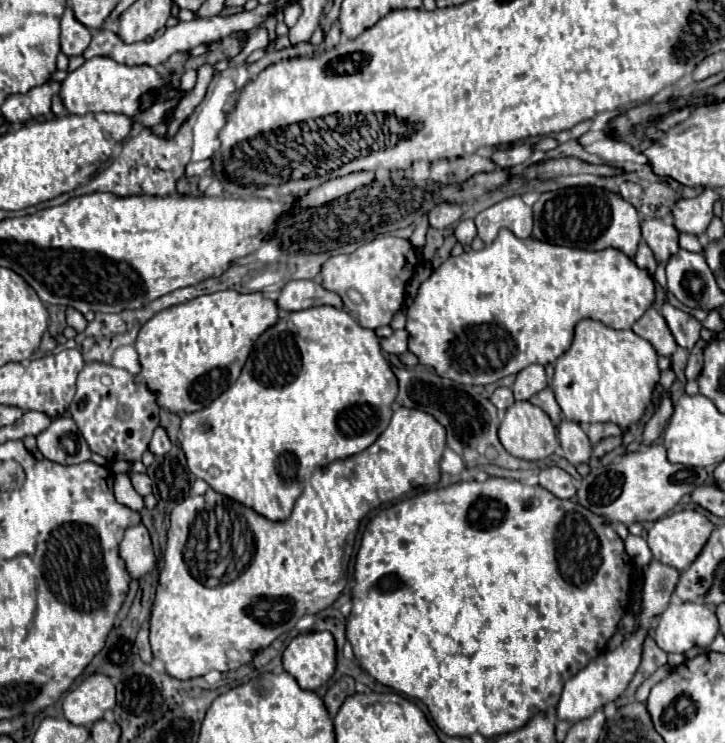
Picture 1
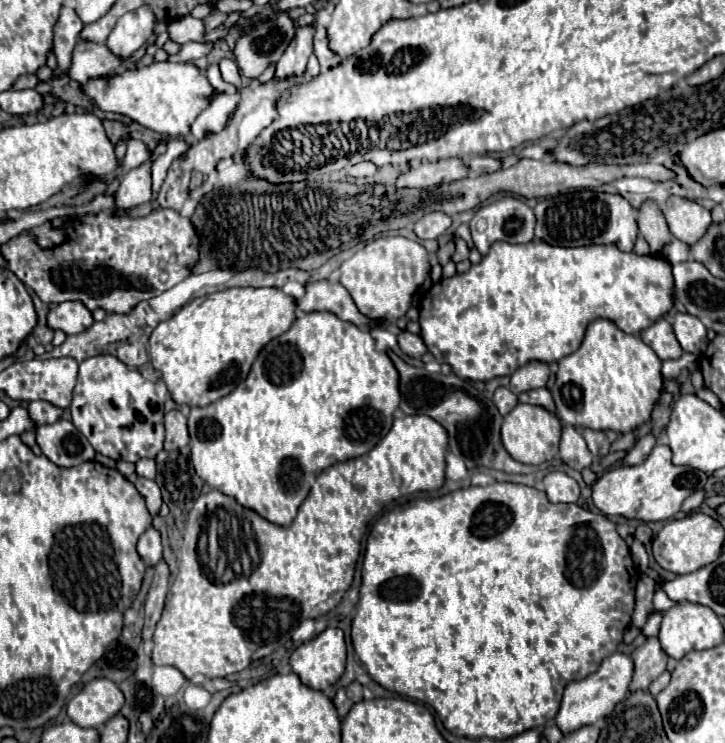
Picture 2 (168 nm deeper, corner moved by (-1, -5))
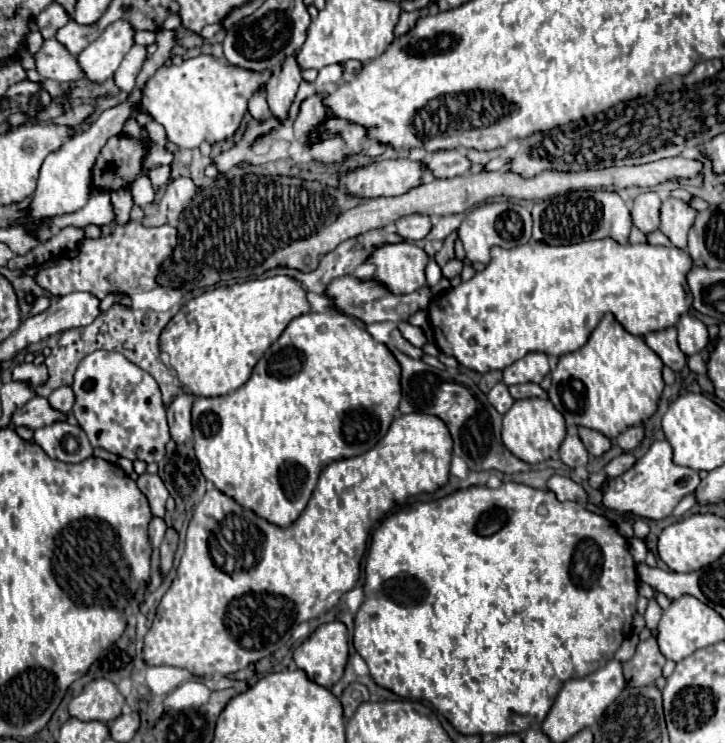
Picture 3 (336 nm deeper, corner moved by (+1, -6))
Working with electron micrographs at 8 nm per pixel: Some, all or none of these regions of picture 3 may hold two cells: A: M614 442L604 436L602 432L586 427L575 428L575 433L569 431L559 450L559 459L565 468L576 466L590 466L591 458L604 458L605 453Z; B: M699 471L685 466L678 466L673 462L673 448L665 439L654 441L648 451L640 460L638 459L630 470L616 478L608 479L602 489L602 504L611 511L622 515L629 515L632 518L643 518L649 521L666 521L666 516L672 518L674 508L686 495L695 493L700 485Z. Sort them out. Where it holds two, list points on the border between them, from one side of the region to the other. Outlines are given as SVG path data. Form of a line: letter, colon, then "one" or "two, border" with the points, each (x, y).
A: two, border (575, 433), (584, 446), (590, 458)
B: one

